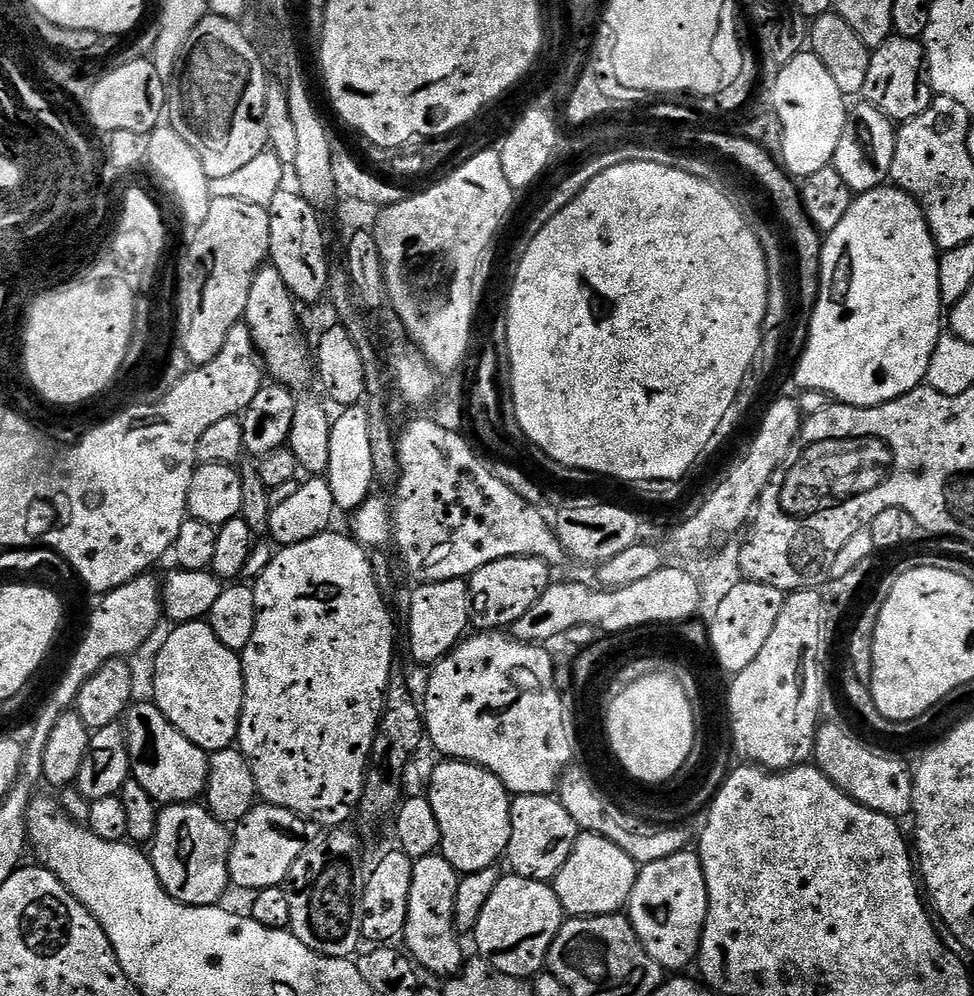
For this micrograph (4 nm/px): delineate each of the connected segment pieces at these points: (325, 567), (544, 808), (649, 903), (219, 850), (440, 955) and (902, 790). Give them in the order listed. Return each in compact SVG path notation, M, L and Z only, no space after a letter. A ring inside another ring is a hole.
M329 530L306 542L281 547L273 555L270 566L266 566L266 570L262 570L260 575L255 577L254 634L250 634L250 642L244 647L240 656L240 665L244 671L244 705L240 715L238 747L248 760L250 770L254 774L257 797L265 804L290 810L295 816L301 816L313 826L325 824L323 827L328 830L347 825L349 823L347 820L357 815L360 799L364 793L368 762L372 759L376 729L380 726L380 716L384 712L390 674L394 670L392 655L396 652L396 628L392 625L392 612L384 601L385 593L380 590L374 570L371 569L369 553L364 545L351 535L343 536L336 531Z
M555 795L551 796L517 796L512 800L510 810L510 842L506 861L515 875L531 880L555 881L562 862L570 858L578 829L574 818L566 814Z
M685 850L643 865L636 873L634 890L626 905L640 945L665 970L684 968L697 959L708 917L708 887L702 862L695 851Z
M203 803L169 804L159 809L156 818L156 833L150 841L150 859L156 877L174 899L180 904L189 904L195 908L211 908L219 905L220 900L230 889L228 878L228 859L232 849L232 832L229 825L214 818Z
M433 854L415 861L414 878L410 882L410 906L402 937L403 947L425 973L451 978L464 967L466 955L460 949L456 930L456 899L461 873L442 854Z
M824 722L816 729L815 767L820 769L838 790L842 790L854 802L893 818L907 817L912 810L912 772L900 760L883 756L867 748L840 722Z

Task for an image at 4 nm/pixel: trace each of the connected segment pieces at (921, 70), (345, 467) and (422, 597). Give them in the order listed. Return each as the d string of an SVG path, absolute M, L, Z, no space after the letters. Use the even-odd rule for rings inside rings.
M893 34L883 46L873 51L862 93L867 103L882 110L882 114L886 114L893 122L903 122L922 114L933 95L932 85L926 79L924 46L920 40Z
M365 403L352 404L343 408L333 419L330 432L330 466L326 479L334 494L339 511L353 512L361 507L375 487L372 449L368 431L368 410ZM339 414L339 416L338 416Z
M448 579L446 582L419 584L413 587L408 604L408 652L420 664L431 666L447 656L470 628L468 618L469 588L465 579Z

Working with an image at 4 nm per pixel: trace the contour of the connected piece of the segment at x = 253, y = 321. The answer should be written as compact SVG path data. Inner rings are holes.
M261 266L256 271L256 277L252 279L250 294L248 295L248 305L244 311L244 320L248 325L252 340L256 344L257 353L266 369L267 375L277 384L284 384L287 388L301 390L308 383L314 380L314 356L310 351L310 344L304 341L304 336L300 333L300 320L296 317L297 301L292 292L282 280L282 274L276 267Z

